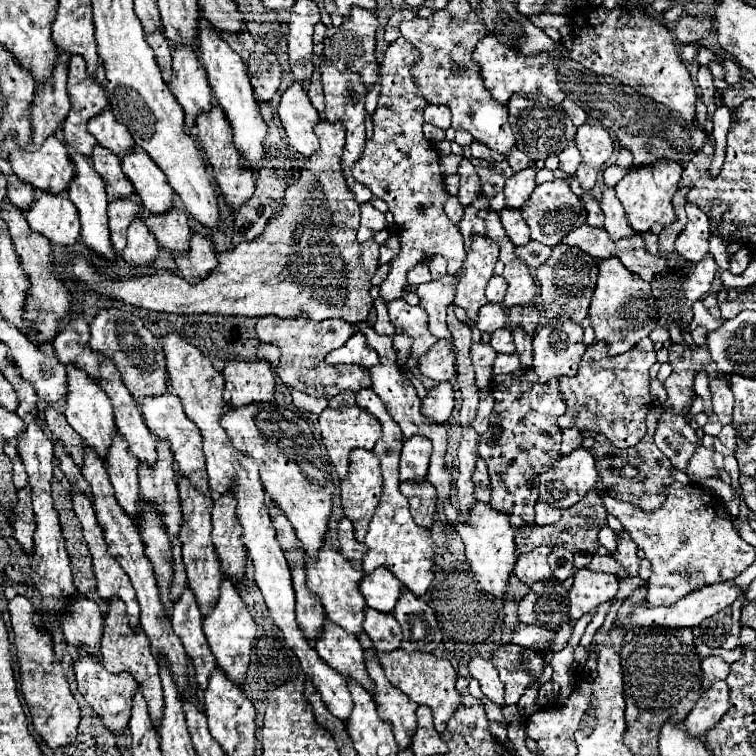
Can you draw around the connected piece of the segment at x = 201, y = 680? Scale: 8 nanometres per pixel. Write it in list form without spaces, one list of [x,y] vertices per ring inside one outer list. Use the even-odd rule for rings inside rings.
[[[187,588],[181,596],[181,600],[173,606],[173,614],[171,614],[171,624],[175,634],[181,638],[193,668],[195,668],[195,680],[197,680],[197,688],[205,690],[207,682],[211,678],[211,674],[215,672],[217,664],[215,658],[207,646],[203,628],[201,628],[201,614],[199,614],[199,606],[195,604],[195,596],[193,592]]]

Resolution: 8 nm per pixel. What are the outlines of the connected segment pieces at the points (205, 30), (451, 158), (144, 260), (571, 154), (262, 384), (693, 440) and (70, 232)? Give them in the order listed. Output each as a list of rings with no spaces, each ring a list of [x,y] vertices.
[[[201,18],[201,28],[199,28],[199,58],[201,58],[201,66],[207,72],[207,80],[213,90],[213,98],[217,100],[217,104],[221,106],[221,110],[225,112],[225,116],[233,128],[233,144],[243,158],[243,166],[249,168],[253,174],[257,174],[261,168],[263,146],[267,140],[267,124],[261,118],[259,104],[253,96],[253,88],[249,84],[249,74],[247,74],[247,68],[245,68],[241,56],[235,54],[211,30],[211,24],[205,18]]]
[[[455,154],[443,156],[443,158],[441,158],[441,170],[443,170],[443,174],[445,174],[445,176],[457,174],[457,168],[459,168],[461,160],[463,160],[463,156],[455,156]]]
[[[137,218],[127,230],[127,248],[123,250],[123,260],[129,266],[145,266],[157,258],[159,248],[155,246],[155,238],[147,234],[147,226],[143,218]]]
[[[571,142],[571,146],[567,146],[567,150],[563,150],[559,154],[559,170],[563,170],[567,176],[573,176],[581,162],[581,154],[575,146],[575,142]]]
[[[229,362],[221,374],[225,388],[231,392],[233,408],[273,400],[275,378],[269,362]]]
[[[669,410],[663,412],[655,432],[655,442],[679,470],[685,472],[691,454],[697,450],[697,440],[699,438],[685,416],[675,416]]]
[[[37,192],[27,212],[27,222],[33,232],[45,236],[53,244],[71,246],[79,238],[79,214],[67,194],[53,196]]]

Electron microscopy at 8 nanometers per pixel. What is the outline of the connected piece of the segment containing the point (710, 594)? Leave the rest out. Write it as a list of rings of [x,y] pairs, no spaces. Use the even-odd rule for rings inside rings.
[[[733,580],[731,582],[719,582],[715,586],[705,586],[703,590],[695,590],[691,594],[687,594],[687,598],[681,598],[679,602],[671,604],[671,606],[659,606],[659,608],[645,608],[639,606],[635,608],[635,612],[631,614],[631,622],[635,626],[669,626],[669,628],[685,628],[685,626],[699,626],[705,618],[721,612],[723,608],[731,606],[737,598],[741,596],[741,588],[733,588]]]

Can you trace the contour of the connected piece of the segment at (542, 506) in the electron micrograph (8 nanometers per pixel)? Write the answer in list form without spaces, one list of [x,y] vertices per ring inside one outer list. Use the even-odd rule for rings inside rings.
[[[537,500],[537,504],[535,504],[535,522],[537,524],[541,524],[541,526],[555,524],[555,522],[559,522],[559,518],[561,518],[561,510],[549,506],[543,500]]]

